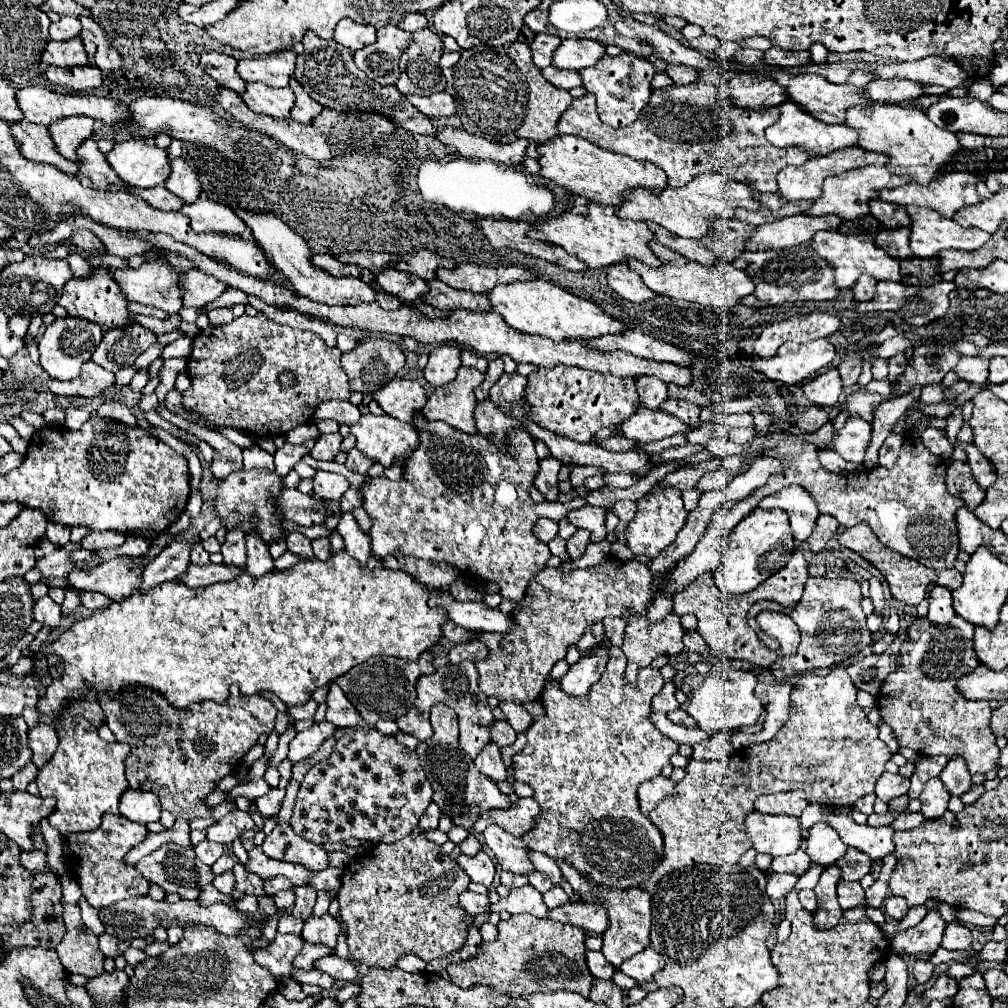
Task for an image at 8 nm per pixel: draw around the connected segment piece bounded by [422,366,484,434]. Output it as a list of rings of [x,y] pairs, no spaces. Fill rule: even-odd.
[[[462,366],[458,376],[450,384],[436,388],[428,396],[428,402],[422,408],[424,416],[432,420],[444,420],[458,430],[464,430],[466,434],[476,434],[474,410],[478,400],[474,396],[474,386],[482,380],[482,372]]]

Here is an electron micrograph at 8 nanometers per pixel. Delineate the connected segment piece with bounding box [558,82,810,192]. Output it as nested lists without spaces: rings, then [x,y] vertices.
[[[692,82],[686,86],[670,84],[668,88],[652,90],[652,100],[648,100],[648,108],[640,112],[640,120],[618,130],[606,126],[598,118],[596,96],[588,92],[582,98],[574,98],[560,116],[558,132],[586,138],[600,148],[636,160],[648,160],[666,172],[668,186],[672,188],[686,186],[698,174],[718,172],[736,182],[746,182],[758,192],[776,192],[776,174],[788,164],[800,166],[810,158],[802,148],[776,148],[766,142],[764,128],[776,120],[778,108],[742,110],[720,98],[718,88]]]

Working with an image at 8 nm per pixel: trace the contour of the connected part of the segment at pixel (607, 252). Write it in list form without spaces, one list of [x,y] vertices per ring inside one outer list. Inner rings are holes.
[[[568,196],[566,208],[560,216],[536,220],[532,224],[532,236],[562,246],[568,254],[574,254],[582,262],[586,262],[588,268],[604,268],[616,262],[624,262],[626,258],[638,258],[654,268],[662,264],[648,248],[648,242],[654,238],[654,234],[644,222],[618,218],[614,206],[592,204],[580,196]]]

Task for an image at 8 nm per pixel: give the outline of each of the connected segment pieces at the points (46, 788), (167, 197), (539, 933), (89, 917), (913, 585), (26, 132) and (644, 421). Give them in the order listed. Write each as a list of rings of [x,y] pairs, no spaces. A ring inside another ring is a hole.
[[[66,714],[60,724],[54,724],[54,728],[60,738],[58,750],[36,776],[40,796],[56,798],[56,808],[50,812],[48,822],[62,836],[96,830],[102,814],[118,814],[118,800],[128,788],[128,780],[124,778],[124,758],[130,754],[130,746],[102,740],[96,728],[84,716]]]
[[[120,184],[120,188],[124,188],[124,190],[130,188],[128,190],[130,194],[140,196],[144,202],[148,202],[156,210],[180,210],[184,206],[184,202],[180,198],[176,198],[174,194],[170,194],[162,184],[158,188],[148,188],[148,190],[144,190],[144,188],[138,190],[138,188],[132,188],[128,184]]]
[[[516,914],[508,920],[500,920],[496,928],[496,940],[482,942],[480,952],[476,952],[472,960],[446,968],[446,972],[450,974],[450,982],[460,988],[488,986],[512,998],[556,990],[580,992],[582,996],[590,994],[594,978],[586,966],[584,932],[580,928],[528,914]]]
[[[84,896],[80,898],[78,906],[82,908],[82,922],[84,922],[94,934],[102,934],[102,932],[104,932],[104,926],[102,926],[102,922],[98,920],[98,910],[96,910]]]
[[[860,522],[860,524],[856,524],[856,526],[848,528],[848,530],[844,530],[838,540],[840,540],[840,544],[842,544],[844,548],[850,548],[850,550],[858,552],[862,558],[866,558],[868,562],[872,562],[872,564],[882,572],[882,576],[888,580],[888,586],[890,586],[892,596],[894,596],[896,600],[904,602],[904,604],[918,606],[920,600],[924,598],[926,586],[928,586],[930,582],[940,584],[940,586],[946,586],[948,590],[954,590],[954,588],[958,588],[958,586],[962,584],[962,574],[960,574],[956,568],[946,568],[946,570],[936,572],[934,568],[928,568],[928,566],[920,564],[918,560],[908,560],[908,558],[900,556],[898,552],[886,548],[886,546],[876,538],[876,534],[874,534],[872,528],[868,526],[868,522]]]
[[[20,120],[20,124],[8,124],[14,140],[20,144],[20,154],[34,162],[46,162],[62,172],[76,172],[78,166],[72,160],[62,158],[50,140],[48,128],[40,124],[32,124],[30,120]]]
[[[640,408],[632,418],[628,418],[620,426],[622,434],[626,438],[638,440],[638,444],[662,440],[672,434],[686,434],[688,426],[676,420],[676,416],[668,416],[668,412],[660,410],[650,410],[650,408]]]

